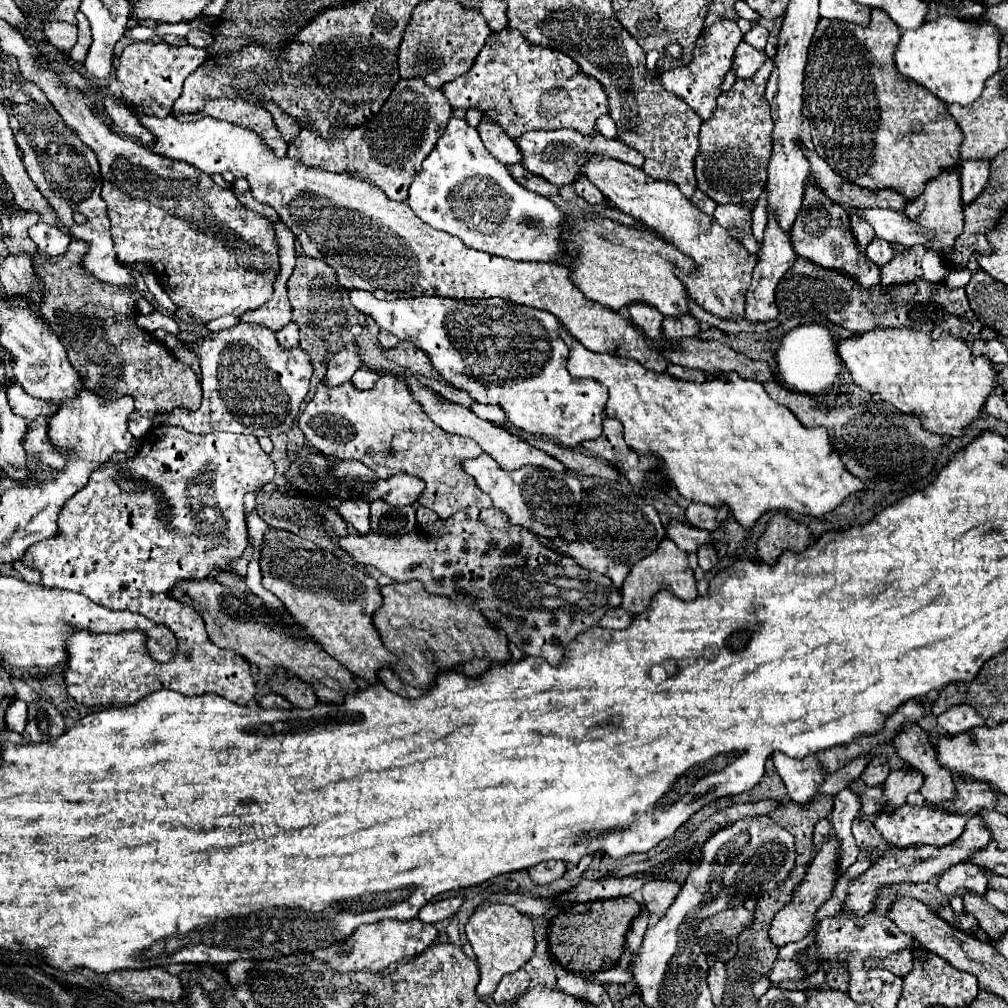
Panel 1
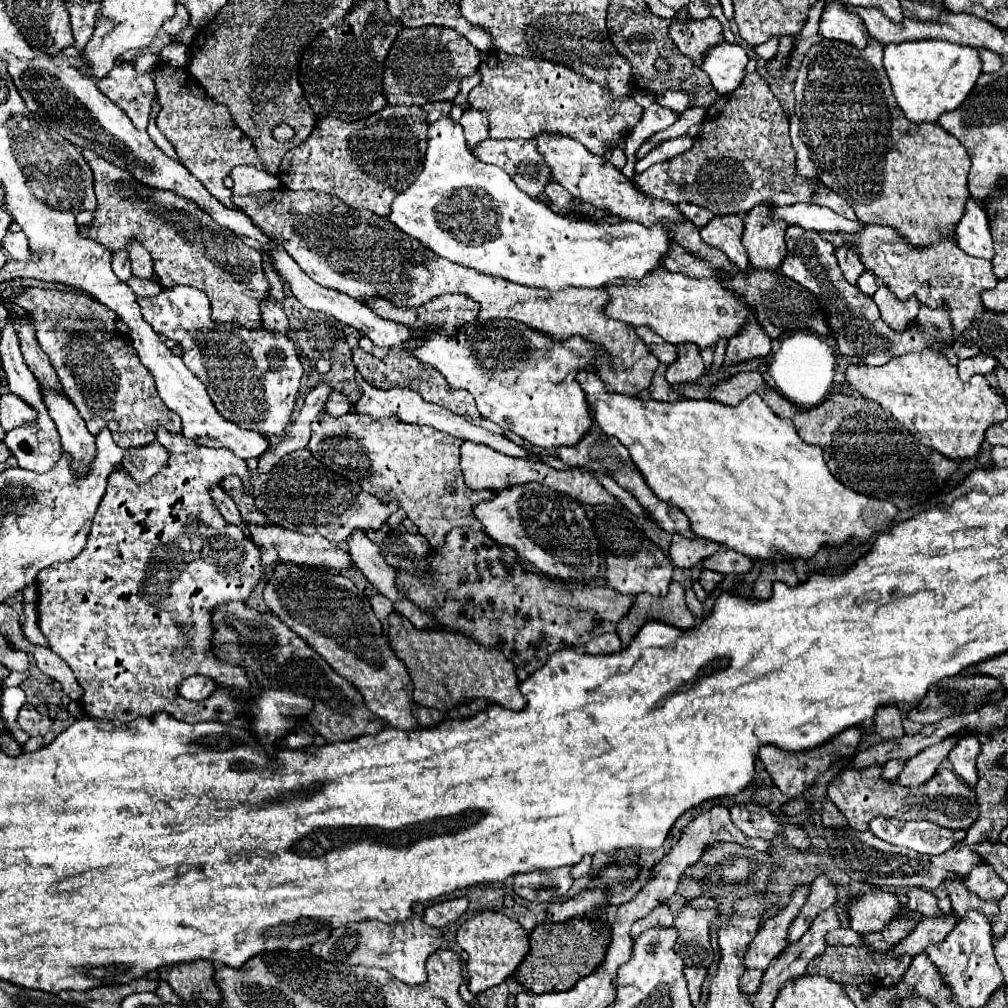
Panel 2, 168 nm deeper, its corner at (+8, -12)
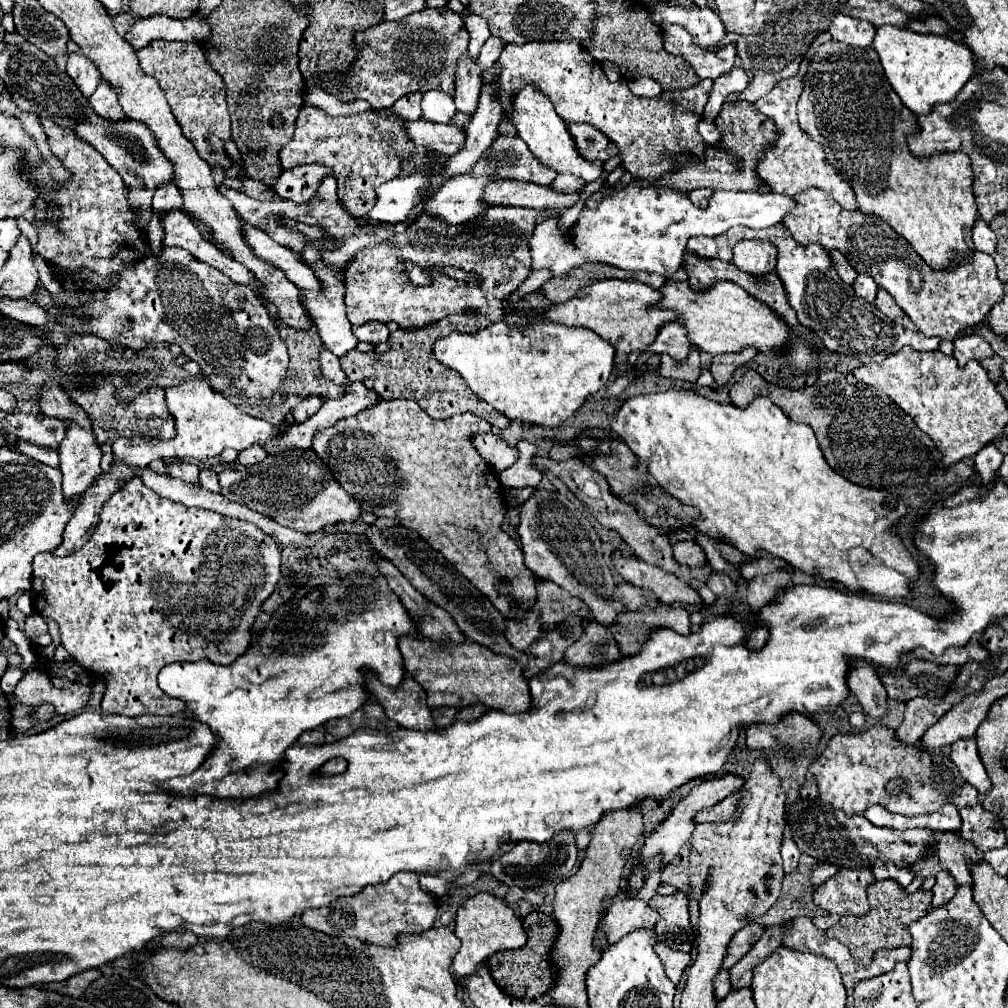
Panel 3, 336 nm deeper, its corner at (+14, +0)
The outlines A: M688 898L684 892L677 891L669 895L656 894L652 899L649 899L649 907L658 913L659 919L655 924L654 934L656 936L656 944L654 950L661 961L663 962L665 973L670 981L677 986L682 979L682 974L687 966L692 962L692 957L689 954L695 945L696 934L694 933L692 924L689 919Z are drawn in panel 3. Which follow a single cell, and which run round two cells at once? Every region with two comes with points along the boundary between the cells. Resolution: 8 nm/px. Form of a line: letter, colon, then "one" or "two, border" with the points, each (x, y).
A: two, border (657, 941), (673, 949), (688, 954)

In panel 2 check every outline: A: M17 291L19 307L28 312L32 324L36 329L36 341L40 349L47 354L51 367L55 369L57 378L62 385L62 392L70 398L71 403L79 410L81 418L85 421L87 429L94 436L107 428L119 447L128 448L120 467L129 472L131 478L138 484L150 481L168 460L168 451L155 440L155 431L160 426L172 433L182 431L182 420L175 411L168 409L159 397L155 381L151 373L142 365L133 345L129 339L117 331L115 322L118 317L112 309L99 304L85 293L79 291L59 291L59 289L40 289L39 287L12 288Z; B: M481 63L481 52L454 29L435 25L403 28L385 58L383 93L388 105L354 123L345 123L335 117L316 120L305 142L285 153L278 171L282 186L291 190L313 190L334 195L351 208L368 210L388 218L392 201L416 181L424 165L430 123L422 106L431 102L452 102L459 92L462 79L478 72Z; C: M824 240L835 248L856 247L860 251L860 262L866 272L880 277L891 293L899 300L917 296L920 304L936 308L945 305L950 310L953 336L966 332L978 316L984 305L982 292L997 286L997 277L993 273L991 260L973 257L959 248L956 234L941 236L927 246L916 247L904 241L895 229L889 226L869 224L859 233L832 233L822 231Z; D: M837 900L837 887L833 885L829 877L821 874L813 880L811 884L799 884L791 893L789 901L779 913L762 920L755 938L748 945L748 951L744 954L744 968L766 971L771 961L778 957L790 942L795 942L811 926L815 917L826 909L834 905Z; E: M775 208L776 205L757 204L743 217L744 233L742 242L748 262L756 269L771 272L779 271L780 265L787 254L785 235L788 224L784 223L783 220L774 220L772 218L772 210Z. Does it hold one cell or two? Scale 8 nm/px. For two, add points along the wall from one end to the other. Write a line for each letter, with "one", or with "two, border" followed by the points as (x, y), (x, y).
A: two, border (154, 440), (141, 445), (128, 449)
B: two, border (388, 104), (405, 104), (421, 106)
C: one
D: two, border (810, 884), (808, 896), (788, 929), (787, 940), (789, 942)
E: one

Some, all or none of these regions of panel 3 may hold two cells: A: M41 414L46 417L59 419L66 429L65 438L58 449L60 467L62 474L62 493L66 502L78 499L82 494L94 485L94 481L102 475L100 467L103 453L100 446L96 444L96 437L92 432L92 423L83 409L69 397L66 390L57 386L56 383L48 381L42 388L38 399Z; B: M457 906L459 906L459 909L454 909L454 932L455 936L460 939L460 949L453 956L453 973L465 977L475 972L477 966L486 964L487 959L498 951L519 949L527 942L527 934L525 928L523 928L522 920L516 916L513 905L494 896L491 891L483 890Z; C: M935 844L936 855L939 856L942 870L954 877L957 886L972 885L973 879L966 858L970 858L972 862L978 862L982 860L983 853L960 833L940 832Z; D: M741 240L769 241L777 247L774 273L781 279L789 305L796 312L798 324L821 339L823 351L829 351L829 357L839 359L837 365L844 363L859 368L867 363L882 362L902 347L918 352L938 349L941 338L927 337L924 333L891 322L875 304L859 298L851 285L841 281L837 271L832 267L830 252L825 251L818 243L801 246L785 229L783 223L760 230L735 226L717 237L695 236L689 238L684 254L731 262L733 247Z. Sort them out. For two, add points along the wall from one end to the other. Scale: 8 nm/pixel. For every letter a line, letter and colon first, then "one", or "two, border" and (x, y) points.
A: two, border (62, 422), (70, 420), (74, 424), (91, 431)
B: one
C: one
D: one

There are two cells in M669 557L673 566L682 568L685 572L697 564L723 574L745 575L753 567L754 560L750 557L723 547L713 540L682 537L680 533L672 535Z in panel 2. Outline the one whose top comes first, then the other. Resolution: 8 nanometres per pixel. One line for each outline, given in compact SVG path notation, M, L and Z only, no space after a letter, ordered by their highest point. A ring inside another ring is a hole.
M677 533L673 534L672 537L669 547L670 561L673 566L682 568L685 572L723 548L722 544L702 539L699 536L688 538Z
M723 547L720 551L712 553L706 560L702 560L702 567L723 574L745 575L753 567L754 560L750 557L736 552L735 550Z

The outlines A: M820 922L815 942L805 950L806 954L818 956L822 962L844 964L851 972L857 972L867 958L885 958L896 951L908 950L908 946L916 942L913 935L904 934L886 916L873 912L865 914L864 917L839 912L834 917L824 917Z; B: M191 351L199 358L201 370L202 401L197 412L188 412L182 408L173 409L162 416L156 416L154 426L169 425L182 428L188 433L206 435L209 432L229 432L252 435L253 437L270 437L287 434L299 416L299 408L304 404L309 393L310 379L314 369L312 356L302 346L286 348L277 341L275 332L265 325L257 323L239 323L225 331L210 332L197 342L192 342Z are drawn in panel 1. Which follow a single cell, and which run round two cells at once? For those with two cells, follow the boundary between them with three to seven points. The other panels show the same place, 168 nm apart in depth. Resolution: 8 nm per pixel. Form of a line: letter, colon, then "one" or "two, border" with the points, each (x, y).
A: one
B: one

